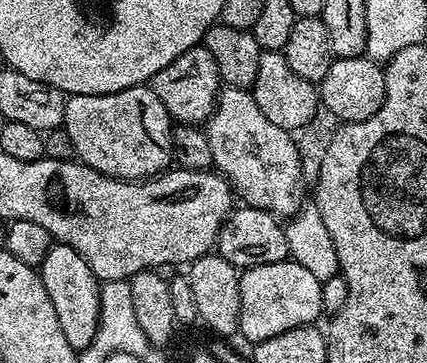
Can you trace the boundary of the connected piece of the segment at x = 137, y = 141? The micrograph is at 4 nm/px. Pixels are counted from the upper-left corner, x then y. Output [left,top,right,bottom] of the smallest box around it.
[62,85,173,182]

